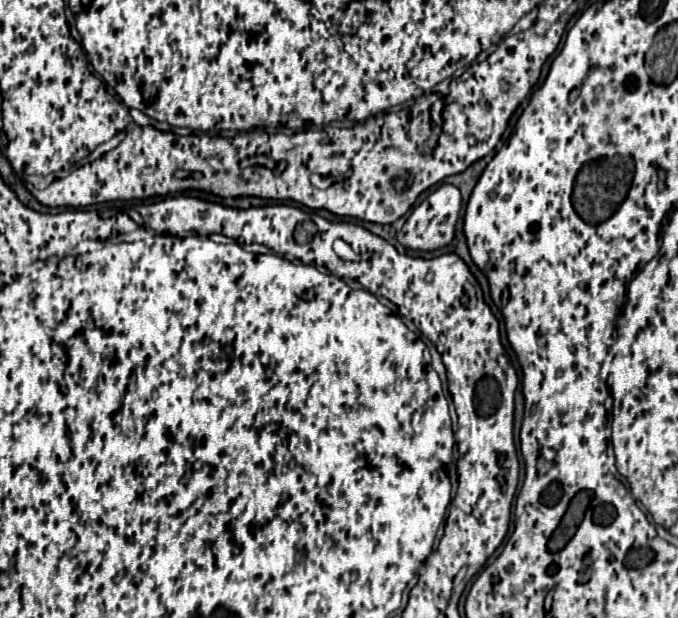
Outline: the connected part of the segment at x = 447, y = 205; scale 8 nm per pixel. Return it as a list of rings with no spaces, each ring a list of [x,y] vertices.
[[[442,185],[434,193],[430,193],[406,219],[404,227],[398,233],[398,241],[414,251],[436,251],[446,247],[454,237],[454,227],[460,217],[462,197],[454,185]]]

